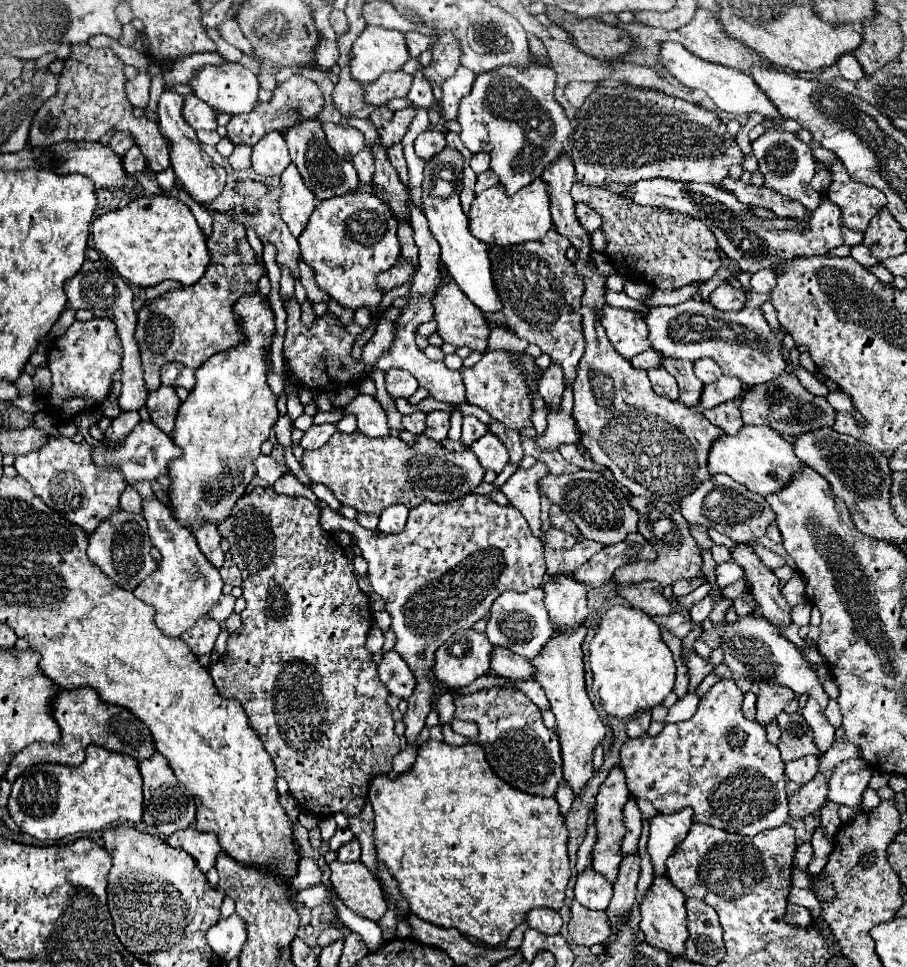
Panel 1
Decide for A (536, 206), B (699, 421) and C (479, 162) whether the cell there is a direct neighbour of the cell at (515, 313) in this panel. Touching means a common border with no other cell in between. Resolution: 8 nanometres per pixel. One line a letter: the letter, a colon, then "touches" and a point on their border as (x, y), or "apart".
A: touches (522, 242)
B: touches (581, 319)
C: apart

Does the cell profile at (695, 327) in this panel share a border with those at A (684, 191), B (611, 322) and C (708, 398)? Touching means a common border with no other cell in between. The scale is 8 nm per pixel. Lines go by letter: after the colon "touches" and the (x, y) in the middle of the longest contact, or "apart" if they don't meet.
A: apart
B: touches (648, 331)
C: touches (736, 377)

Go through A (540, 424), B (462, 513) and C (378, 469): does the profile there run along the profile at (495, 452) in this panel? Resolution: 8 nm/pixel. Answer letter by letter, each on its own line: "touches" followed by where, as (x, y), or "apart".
A: apart
B: apart
C: touches (477, 459)

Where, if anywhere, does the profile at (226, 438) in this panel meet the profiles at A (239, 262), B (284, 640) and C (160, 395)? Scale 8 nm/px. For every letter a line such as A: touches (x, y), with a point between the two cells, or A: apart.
A: touches (238, 327)
B: touches (232, 506)
C: touches (175, 419)

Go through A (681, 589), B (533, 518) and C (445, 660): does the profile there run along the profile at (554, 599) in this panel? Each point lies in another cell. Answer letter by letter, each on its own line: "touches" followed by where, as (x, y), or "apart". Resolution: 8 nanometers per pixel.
A: apart
B: apart
C: apart

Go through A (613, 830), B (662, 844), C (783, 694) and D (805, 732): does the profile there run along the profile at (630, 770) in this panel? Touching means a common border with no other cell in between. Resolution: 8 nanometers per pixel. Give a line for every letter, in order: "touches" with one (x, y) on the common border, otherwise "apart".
A: touches (625, 780)
B: touches (679, 811)
C: touches (759, 723)
D: touches (780, 753)

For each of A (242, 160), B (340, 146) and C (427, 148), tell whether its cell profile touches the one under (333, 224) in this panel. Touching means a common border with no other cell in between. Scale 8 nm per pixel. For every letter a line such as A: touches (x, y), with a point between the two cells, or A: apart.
A: apart
B: apart
C: apart

